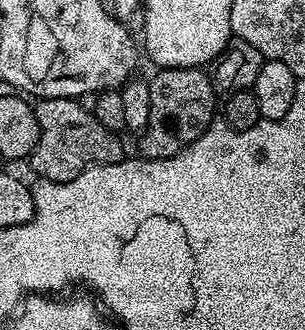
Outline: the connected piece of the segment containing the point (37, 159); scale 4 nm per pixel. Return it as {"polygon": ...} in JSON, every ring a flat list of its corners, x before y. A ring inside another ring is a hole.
{"polygon":[[43,97,34,105,40,139,30,152,28,164,43,181,71,181,91,165,117,165,123,160,122,145,105,129,89,108,73,97]]}

